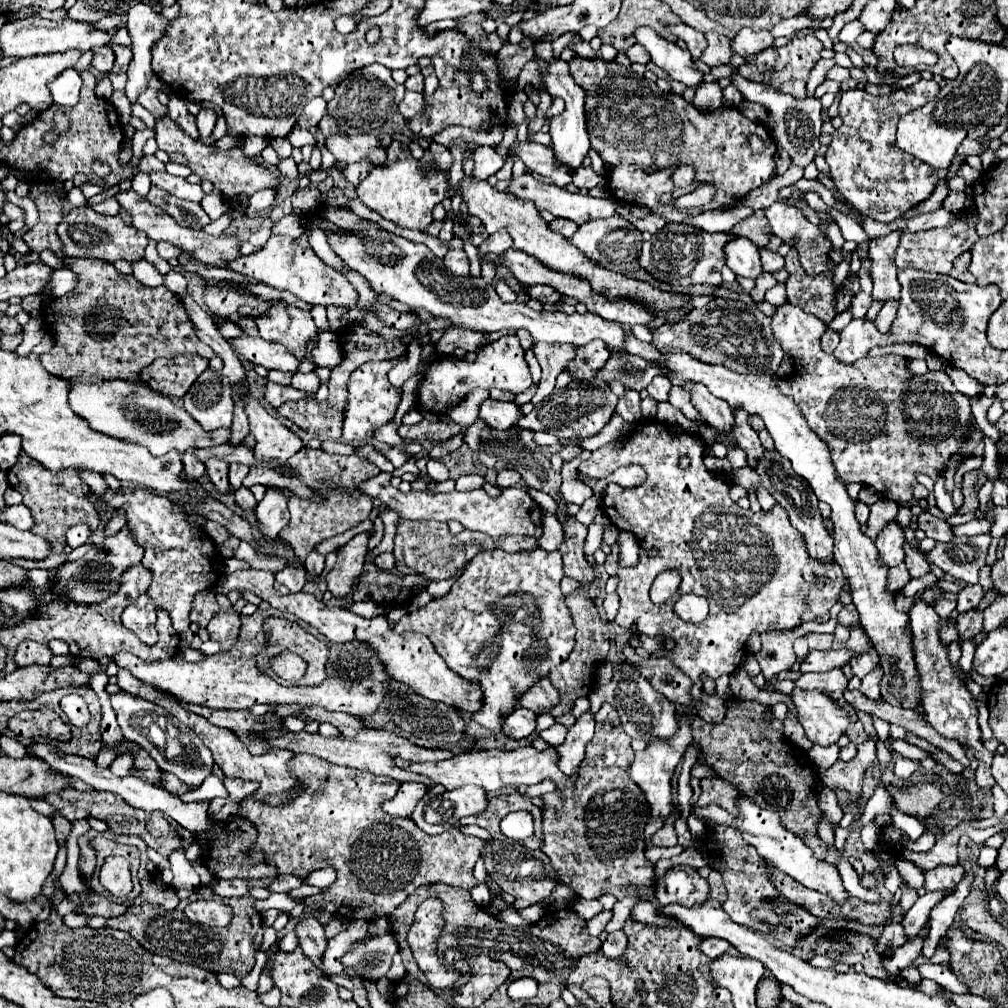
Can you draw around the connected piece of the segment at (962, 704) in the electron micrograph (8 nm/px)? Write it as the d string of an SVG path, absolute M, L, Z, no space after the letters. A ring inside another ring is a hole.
M919 594L915 596L915 606L909 610L909 616L911 616L911 630L913 630L915 662L917 662L917 670L921 674L921 684L923 684L923 694L925 694L923 696L925 718L939 734L943 734L945 738L959 740L963 746L967 746L973 752L973 756L979 762L979 768L975 770L975 782L981 790L991 788L995 784L995 780L991 776L993 754L981 742L981 730L977 724L977 704L975 704L971 692L959 680L955 668L951 666L949 656L947 656L947 652L949 652L947 644L943 644L939 638L941 618L933 610L933 606L929 606Z

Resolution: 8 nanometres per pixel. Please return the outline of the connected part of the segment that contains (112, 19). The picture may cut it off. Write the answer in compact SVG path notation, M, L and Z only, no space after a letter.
M111 14L103 16L97 23L95 23L95 28L98 30L109 31L113 28L117 28L121 24L122 14Z

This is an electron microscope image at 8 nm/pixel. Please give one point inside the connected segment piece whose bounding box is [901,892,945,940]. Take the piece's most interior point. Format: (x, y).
(914, 919)

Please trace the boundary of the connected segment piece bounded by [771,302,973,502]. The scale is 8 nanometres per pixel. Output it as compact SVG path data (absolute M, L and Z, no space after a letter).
M789 302L779 306L771 320L775 338L781 342L783 350L793 358L795 364L793 376L777 378L777 386L781 394L795 400L809 428L829 446L837 478L845 482L845 486L873 486L887 500L913 500L911 482L915 482L915 474L927 474L935 480L937 472L947 464L951 454L957 454L957 450L961 448L961 436L973 422L969 398L955 390L943 370L927 372L925 376L909 374L907 360L903 356L865 356L851 366L837 362L831 354L825 354L821 350L820 337L827 329L826 324L817 316L807 314L799 306L793 306Z

